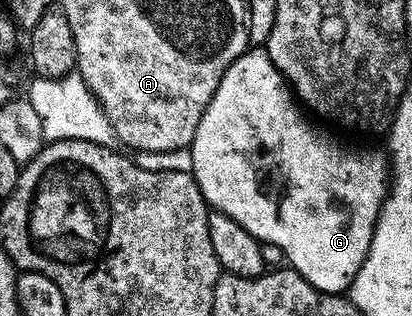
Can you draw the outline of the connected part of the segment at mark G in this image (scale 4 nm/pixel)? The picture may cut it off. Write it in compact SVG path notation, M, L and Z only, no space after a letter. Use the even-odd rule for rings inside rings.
M249 48L244 51L242 56L238 56L238 60L234 60L234 64L230 64L230 68L224 73L218 84L216 95L210 100L210 104L198 124L198 132L190 147L192 168L196 175L196 183L199 184L201 192L212 210L221 210L226 216L238 220L238 224L242 224L242 228L246 228L246 232L250 232L261 243L278 244L278 248L282 248L287 265L299 272L310 284L314 284L314 288L327 294L344 294L351 287L362 264L368 259L368 249L372 243L376 221L390 189L390 162L385 151L383 154L380 150L355 150L352 146L343 146L342 143L335 142L330 135L315 130L304 119L303 113L305 114L305 111L301 109L297 99L290 93L288 83L284 81L278 68L274 68L267 49Z

